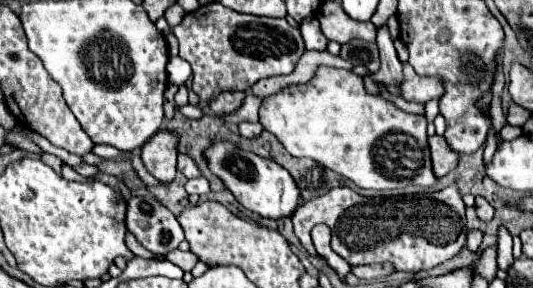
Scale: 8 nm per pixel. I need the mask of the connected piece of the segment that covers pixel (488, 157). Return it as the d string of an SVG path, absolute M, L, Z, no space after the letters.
M493 127L488 132L486 147L484 148L483 160L485 164L491 162L493 154L496 152L497 144L496 144L496 131Z

